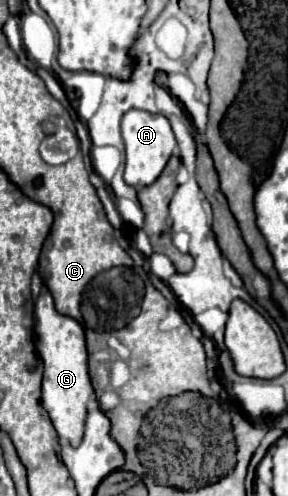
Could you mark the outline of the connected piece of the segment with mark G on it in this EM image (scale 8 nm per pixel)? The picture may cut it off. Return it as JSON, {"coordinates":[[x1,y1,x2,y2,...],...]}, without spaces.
{"coordinates":[[47,289,39,295,34,303,36,319,37,353,43,359,43,407,47,409,51,423,61,439,69,445,79,445,83,439,87,403,93,395,93,387,87,371,87,349,83,327,61,313,57,313,53,305,53,297]]}

